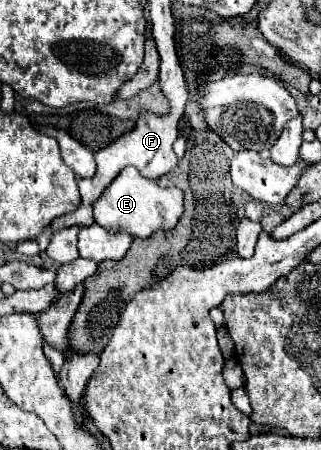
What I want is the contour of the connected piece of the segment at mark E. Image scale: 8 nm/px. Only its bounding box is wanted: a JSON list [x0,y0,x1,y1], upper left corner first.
[94,167,184,239]

